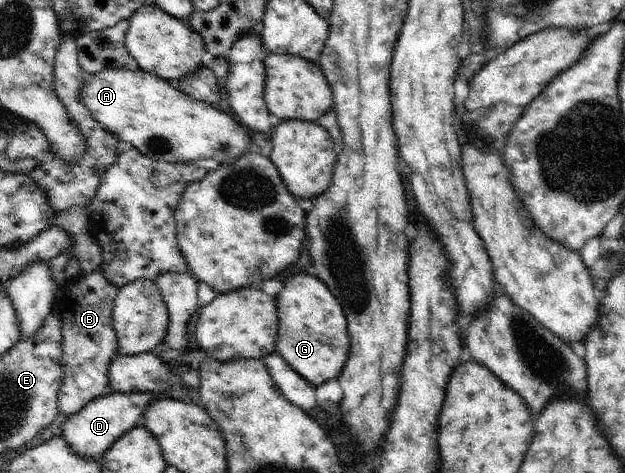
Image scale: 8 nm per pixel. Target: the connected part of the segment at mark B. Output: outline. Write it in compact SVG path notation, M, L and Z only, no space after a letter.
M102 267L74 281L68 281L60 287L62 293L62 365L64 381L58 393L58 411L64 417L76 415L88 403L102 396L108 387L108 367L110 361L119 355L118 337L113 326L114 302L118 287L108 283L102 275Z

